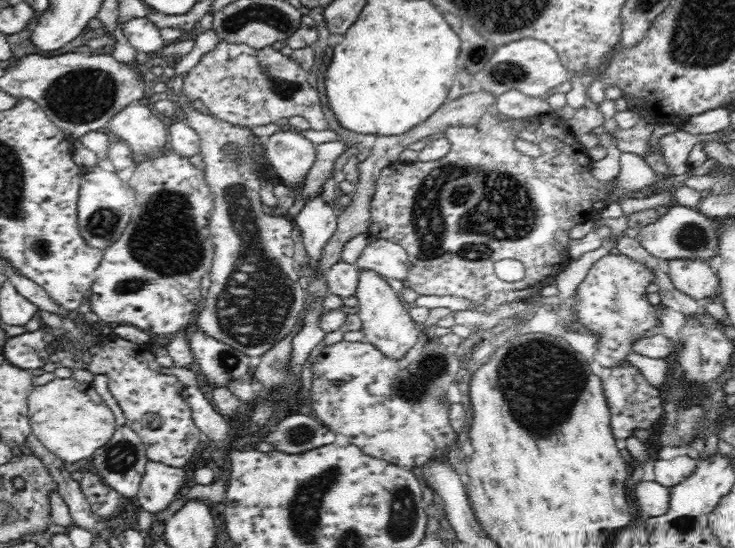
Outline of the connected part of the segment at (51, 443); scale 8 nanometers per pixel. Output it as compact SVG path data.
M55 377L47 384L32 389L27 401L31 432L64 462L78 462L92 456L117 430L112 410L100 397L92 381Z

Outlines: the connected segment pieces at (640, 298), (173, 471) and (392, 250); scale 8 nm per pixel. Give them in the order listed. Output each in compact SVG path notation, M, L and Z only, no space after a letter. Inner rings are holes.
M611 252L598 258L590 266L586 278L576 290L576 299L573 304L577 309L577 316L581 323L601 337L599 349L593 360L605 366L614 366L627 358L632 351L632 342L642 338L642 333L651 329L659 322L656 318L656 307L650 304L645 297L645 286L653 282L652 273L642 264L622 254Z
M148 459L139 484L136 503L149 512L162 510L179 498L180 490L186 486L185 484L182 467L168 466Z
M372 240L360 251L354 266L359 274L372 271L401 281L408 278L406 262L408 254L401 246L384 240Z

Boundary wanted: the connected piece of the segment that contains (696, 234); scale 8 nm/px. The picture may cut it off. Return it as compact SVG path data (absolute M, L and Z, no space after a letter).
M675 208L640 229L635 240L660 260L670 260L677 255L680 258L700 258L708 262L713 255L718 256L718 233L715 226L715 220L705 217L696 209Z

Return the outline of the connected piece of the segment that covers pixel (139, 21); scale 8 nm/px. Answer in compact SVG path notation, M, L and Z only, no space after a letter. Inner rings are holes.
M148 16L130 18L121 23L121 29L130 45L142 52L156 52L166 45L161 37L161 28Z

